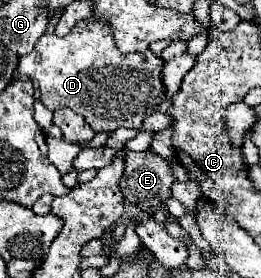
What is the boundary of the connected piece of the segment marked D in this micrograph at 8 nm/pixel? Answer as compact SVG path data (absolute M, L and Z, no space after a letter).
M89 17L75 23L65 37L43 35L35 51L19 59L19 73L35 79L41 91L41 103L47 109L69 107L85 117L93 133L111 133L117 127L141 131L143 119L157 111L165 99L163 65L165 61L151 51L121 53L113 41L109 21Z

